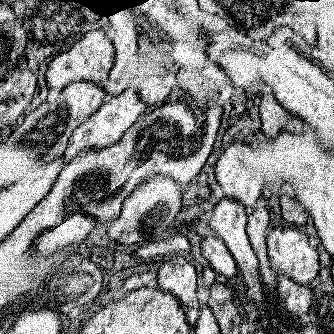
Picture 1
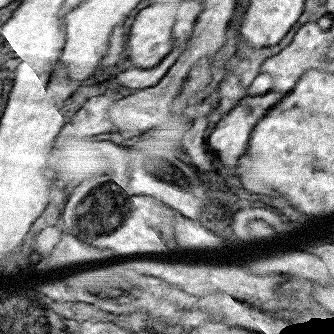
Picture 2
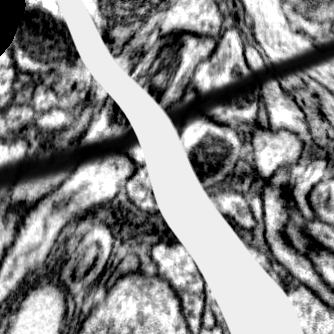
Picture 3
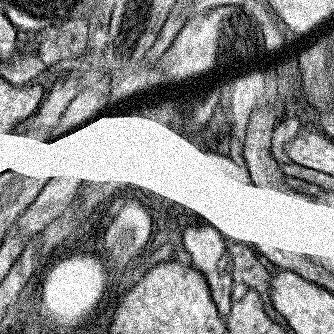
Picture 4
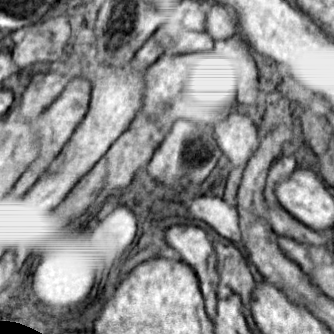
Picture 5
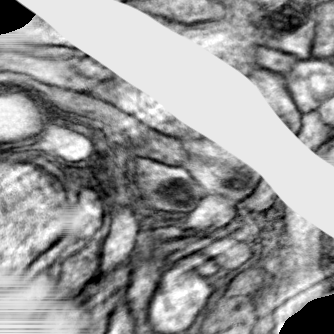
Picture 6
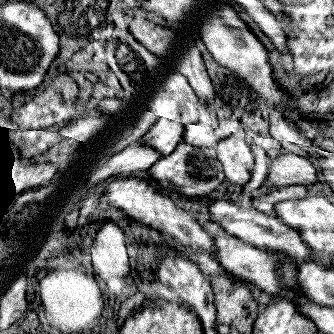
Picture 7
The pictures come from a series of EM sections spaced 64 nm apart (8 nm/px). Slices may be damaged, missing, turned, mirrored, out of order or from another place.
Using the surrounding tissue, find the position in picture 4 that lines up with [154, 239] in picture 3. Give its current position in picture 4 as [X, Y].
[186, 225]

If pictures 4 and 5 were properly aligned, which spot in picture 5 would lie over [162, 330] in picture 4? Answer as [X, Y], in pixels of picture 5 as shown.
[149, 322]

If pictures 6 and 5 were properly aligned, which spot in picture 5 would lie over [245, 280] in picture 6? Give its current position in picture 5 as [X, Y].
[321, 138]

